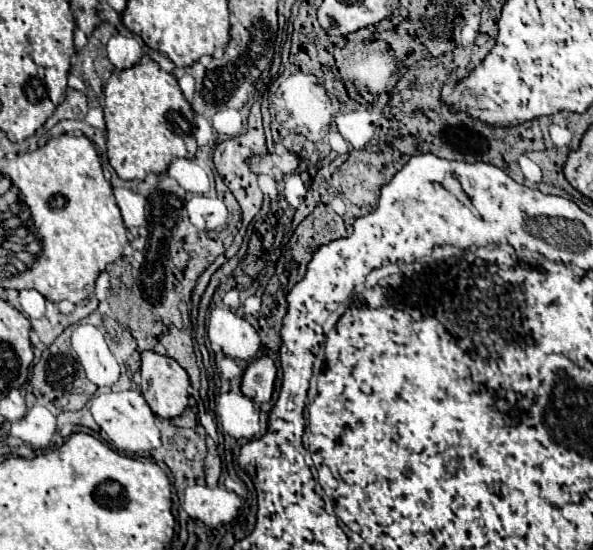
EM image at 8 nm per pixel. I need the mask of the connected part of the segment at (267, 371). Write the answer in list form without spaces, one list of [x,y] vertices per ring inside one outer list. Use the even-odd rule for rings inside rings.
[[[261,356],[247,364],[241,380],[241,392],[253,402],[263,404],[271,400],[273,382],[275,382],[275,364],[269,356]]]

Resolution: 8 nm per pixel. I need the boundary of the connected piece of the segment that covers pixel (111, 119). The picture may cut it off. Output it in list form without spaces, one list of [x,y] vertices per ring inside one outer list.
[[[143,56],[135,66],[125,70],[113,70],[111,78],[107,80],[103,88],[103,112],[107,122],[107,154],[109,164],[123,180],[145,180],[149,172],[163,174],[167,170],[167,164],[177,158],[193,158],[197,152],[195,142],[195,120],[193,120],[193,108],[185,100],[177,80],[173,74],[159,68],[157,62],[153,62],[149,56]]]

